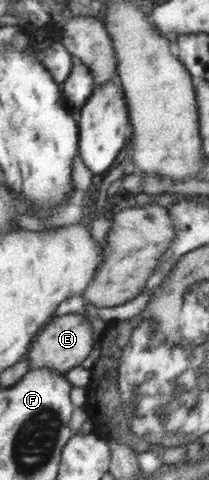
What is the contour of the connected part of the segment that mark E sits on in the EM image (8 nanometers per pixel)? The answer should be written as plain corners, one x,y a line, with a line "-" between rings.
64,314
55,316
44,329
38,333
37,339
30,347
26,358
30,362
30,371
35,369
55,369
57,373
65,375
67,371
82,366
90,357
98,338
93,336
93,326
88,317
82,314

